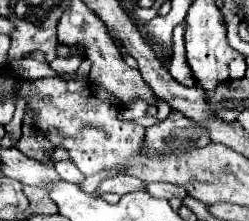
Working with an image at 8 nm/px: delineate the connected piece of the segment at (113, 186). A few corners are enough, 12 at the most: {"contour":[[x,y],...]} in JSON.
{"contour":[[116,175],[98,187],[100,193],[118,195],[146,189],[144,181],[130,175]]}

